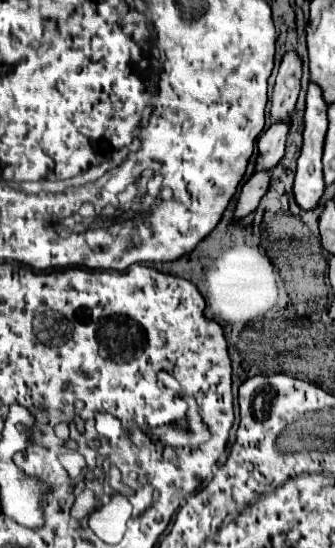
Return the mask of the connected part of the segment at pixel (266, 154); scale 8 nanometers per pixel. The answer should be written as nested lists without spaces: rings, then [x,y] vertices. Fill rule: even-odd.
[[[279,122],[259,136],[257,140],[259,156],[255,160],[255,172],[267,172],[277,166],[277,162],[283,158],[285,152],[287,134],[289,134],[289,124]]]

